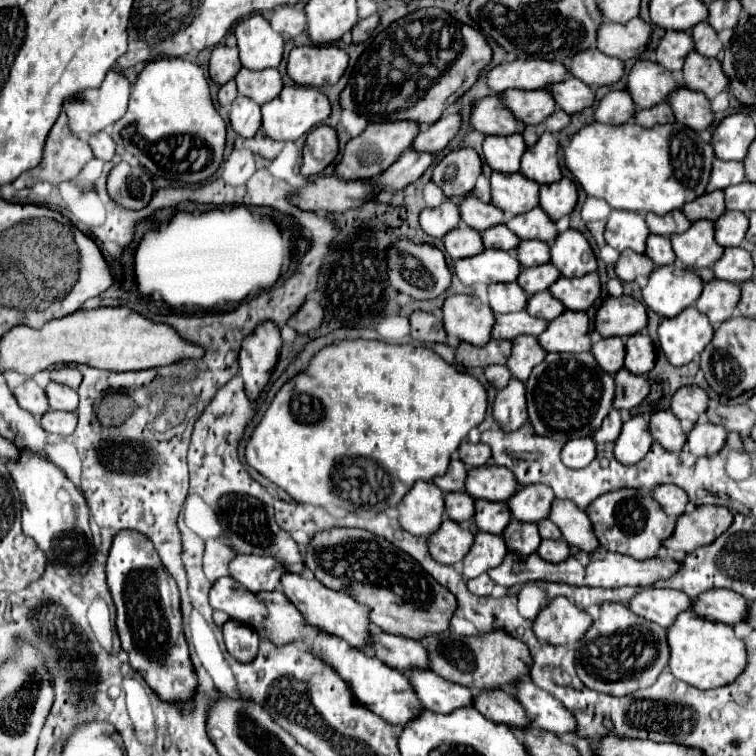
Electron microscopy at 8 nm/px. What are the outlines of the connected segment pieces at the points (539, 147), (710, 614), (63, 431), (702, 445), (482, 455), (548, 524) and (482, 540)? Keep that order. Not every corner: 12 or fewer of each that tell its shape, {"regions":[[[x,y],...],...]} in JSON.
{"regions":[[[541,134],[521,156],[521,174],[537,184],[561,178],[557,136]],[[727,588],[705,590],[691,610],[725,624],[745,620],[747,600]],[[75,412],[43,414],[45,432],[69,436],[77,426]],[[697,422],[687,432],[693,456],[713,456],[725,446],[727,430]],[[461,442],[459,458],[465,466],[483,466],[491,458],[485,444]],[[551,520],[537,522],[541,538],[559,540],[561,532]],[[477,532],[463,576],[477,578],[503,562],[505,540]]]}

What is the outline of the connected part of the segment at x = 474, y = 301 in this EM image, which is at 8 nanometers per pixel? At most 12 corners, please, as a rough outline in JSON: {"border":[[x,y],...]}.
{"border":[[445,298],[447,336],[477,346],[489,340],[493,312],[479,298]]}

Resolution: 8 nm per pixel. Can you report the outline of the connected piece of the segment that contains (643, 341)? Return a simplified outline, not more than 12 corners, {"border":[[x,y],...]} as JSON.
{"border":[[647,334],[625,342],[625,368],[645,374],[655,364],[655,348]]}

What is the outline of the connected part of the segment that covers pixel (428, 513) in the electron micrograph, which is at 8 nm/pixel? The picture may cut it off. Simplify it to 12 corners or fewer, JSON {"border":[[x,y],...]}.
{"border":[[417,480],[399,502],[399,524],[429,536],[443,522],[443,492]]}

